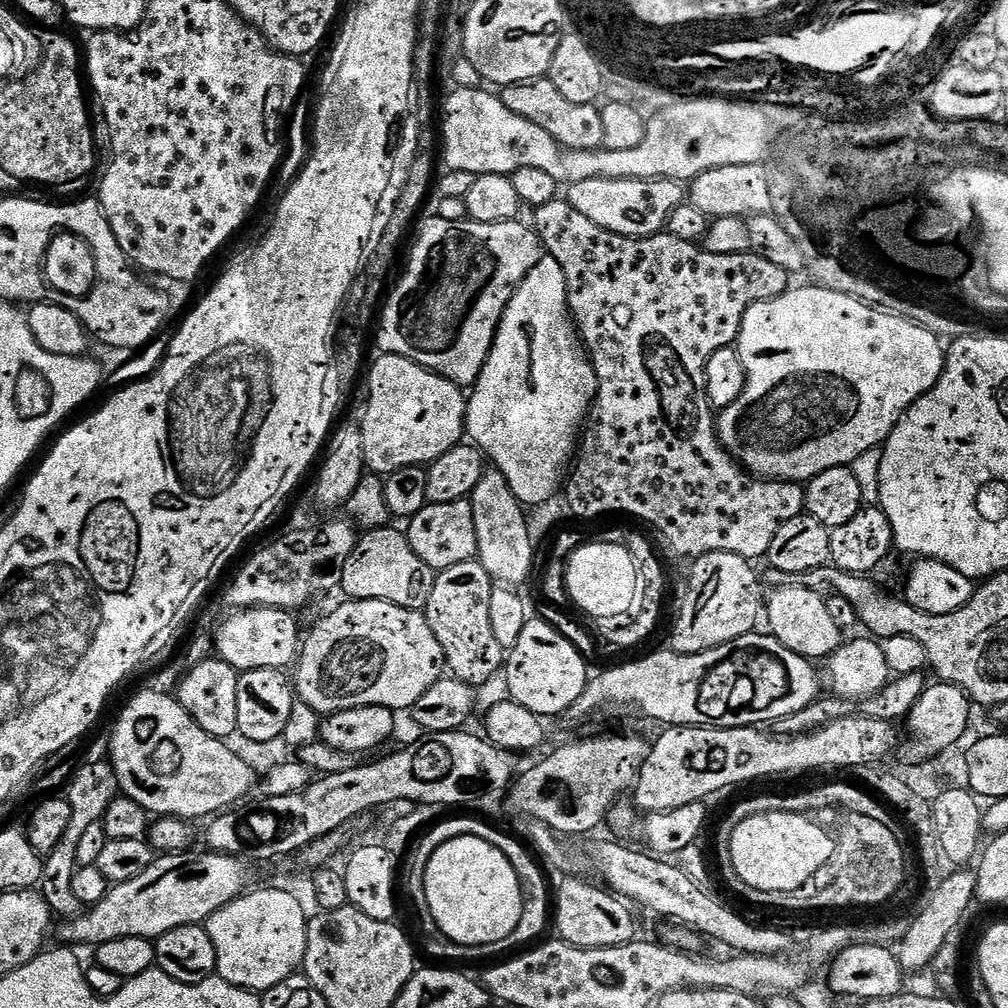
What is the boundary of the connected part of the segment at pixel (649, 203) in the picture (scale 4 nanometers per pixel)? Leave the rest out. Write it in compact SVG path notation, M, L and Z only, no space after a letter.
M590 178L586 182L574 182L567 185L566 199L578 214L590 218L594 226L605 228L619 236L655 236L665 231L670 214L686 200L686 188L679 180L611 180L610 178Z

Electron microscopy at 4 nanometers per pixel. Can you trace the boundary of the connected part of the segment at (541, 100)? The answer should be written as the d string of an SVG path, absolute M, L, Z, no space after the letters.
M547 78L527 80L525 84L509 84L499 93L500 101L514 114L542 126L550 138L554 138L564 148L574 150L594 150L603 145L602 114L595 103L578 105L565 99L561 91Z

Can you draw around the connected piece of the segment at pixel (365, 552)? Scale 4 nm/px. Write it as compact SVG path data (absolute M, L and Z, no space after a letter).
M381 526L367 529L361 535L360 541L354 546L354 554L350 554L346 562L346 570L342 570L340 588L343 595L350 600L377 600L378 602L390 602L394 606L402 606L406 610L419 612L427 609L430 602L430 590L434 590L437 569L426 566L418 554L410 546L407 535L393 526Z

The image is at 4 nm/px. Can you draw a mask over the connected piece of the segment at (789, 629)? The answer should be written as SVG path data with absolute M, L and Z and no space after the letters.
M780 586L766 600L766 624L770 627L771 635L782 642L794 654L804 656L813 662L823 661L836 652L842 643L842 629L830 618L826 611L826 599L819 591L803 586Z

